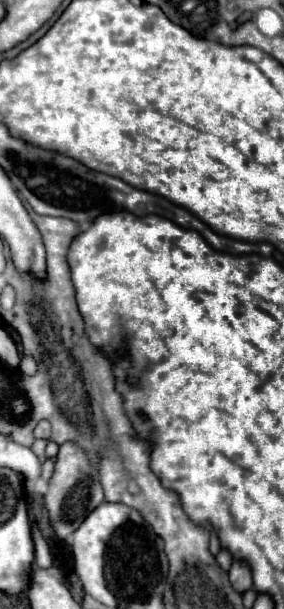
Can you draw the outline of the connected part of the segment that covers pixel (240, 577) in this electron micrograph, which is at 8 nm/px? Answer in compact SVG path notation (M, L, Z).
M240 561L232 563L232 569L230 569L228 575L230 575L232 587L234 587L238 593L244 593L244 591L248 591L248 589L252 587L252 575L250 575L250 569L248 569L244 563L240 563Z

